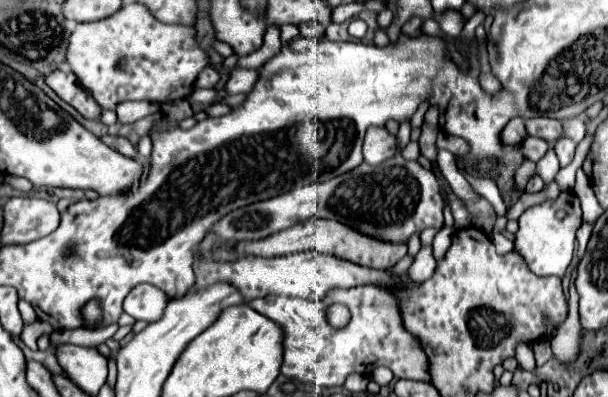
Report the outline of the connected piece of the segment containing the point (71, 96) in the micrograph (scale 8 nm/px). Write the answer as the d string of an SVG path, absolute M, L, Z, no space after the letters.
M56 69L50 75L44 77L46 85L68 105L72 105L82 117L86 119L96 119L100 117L100 107L96 105L96 101L76 83L76 77L72 71L64 71L64 69Z

